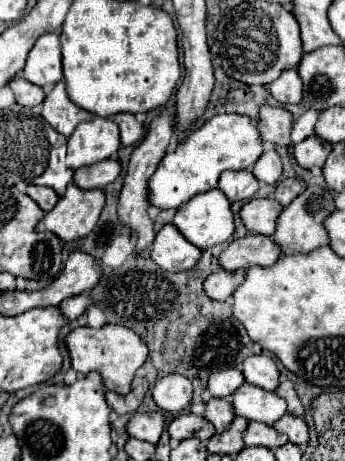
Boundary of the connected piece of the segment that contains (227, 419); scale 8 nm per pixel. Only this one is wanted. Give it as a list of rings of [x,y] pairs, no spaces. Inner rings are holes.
[[[211,399],[211,401],[205,403],[203,417],[209,423],[213,423],[213,427],[217,431],[223,431],[231,423],[235,413],[233,413],[233,407],[231,407],[231,403],[227,399]]]

